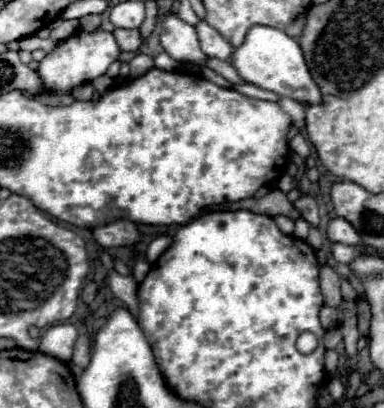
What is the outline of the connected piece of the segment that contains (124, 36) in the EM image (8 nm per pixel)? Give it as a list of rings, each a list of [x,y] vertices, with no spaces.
[[[115,29],[113,35],[117,39],[117,45],[123,51],[137,51],[139,45],[143,43],[143,37],[141,37],[139,29]]]

